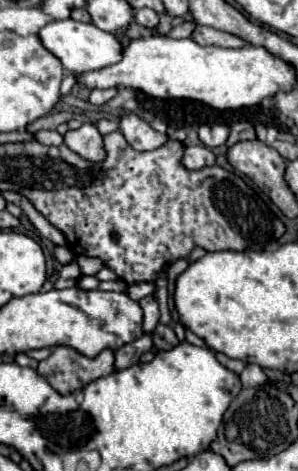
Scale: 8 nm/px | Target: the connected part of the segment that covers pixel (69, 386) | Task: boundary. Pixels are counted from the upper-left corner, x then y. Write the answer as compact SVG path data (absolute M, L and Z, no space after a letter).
M70 347L52 349L50 357L38 363L36 369L58 393L68 395L90 381L106 377L114 371L114 353L102 351L98 357L86 357Z

